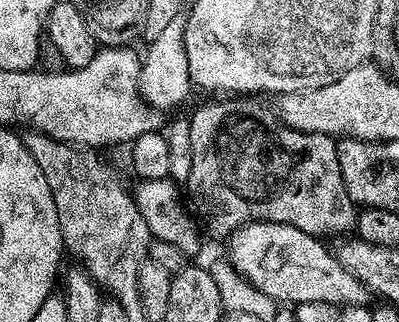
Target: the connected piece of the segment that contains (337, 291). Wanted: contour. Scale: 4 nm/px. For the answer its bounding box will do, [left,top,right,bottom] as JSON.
[227,222,371,306]

